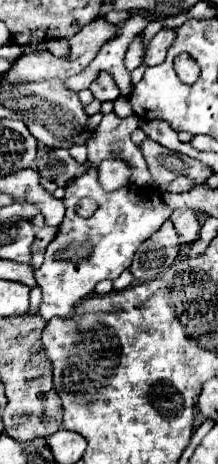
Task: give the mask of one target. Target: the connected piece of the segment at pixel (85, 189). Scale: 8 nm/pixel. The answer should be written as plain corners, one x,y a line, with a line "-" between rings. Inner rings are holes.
92,164
86,174
72,180
66,186
66,216
58,226
56,238
48,244
44,264
36,270
36,282
42,290
42,304
38,316
48,324
54,316
70,318
74,306
94,292
100,280
116,280
124,270
130,268
134,252
148,240
166,220
170,220
170,210
162,200
162,194
152,186
126,184
114,192
106,192
98,182
98,164
-
82,198
100,200
98,212
90,218
76,214
76,204
-
166,212
166,214
162,214

